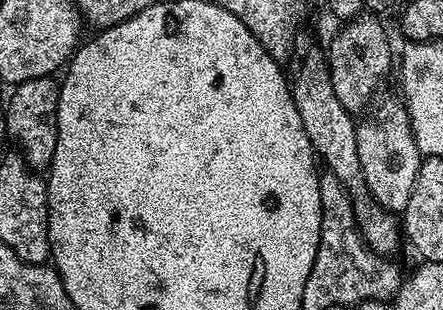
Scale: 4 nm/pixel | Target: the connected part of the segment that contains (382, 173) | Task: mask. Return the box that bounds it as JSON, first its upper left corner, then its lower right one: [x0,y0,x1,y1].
[355,99,421,215]

